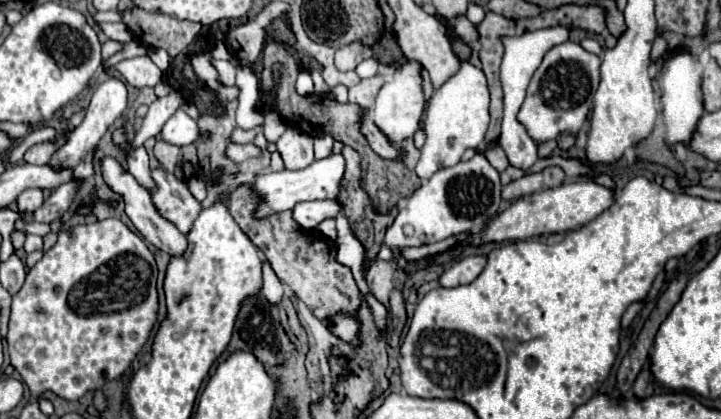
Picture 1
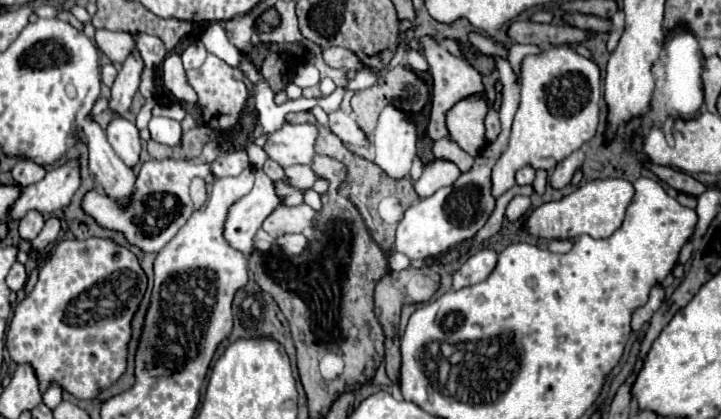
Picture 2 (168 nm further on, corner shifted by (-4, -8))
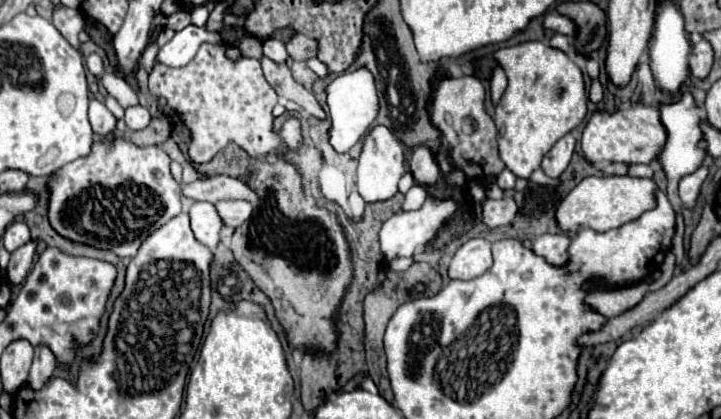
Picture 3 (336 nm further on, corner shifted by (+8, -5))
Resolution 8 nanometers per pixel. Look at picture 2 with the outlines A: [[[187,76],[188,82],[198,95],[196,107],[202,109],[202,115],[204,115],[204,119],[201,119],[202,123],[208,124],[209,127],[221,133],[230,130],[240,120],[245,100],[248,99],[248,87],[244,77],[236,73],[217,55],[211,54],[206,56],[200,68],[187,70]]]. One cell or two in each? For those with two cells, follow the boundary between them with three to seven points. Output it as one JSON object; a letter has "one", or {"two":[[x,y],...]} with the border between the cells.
{"A":"one"}

